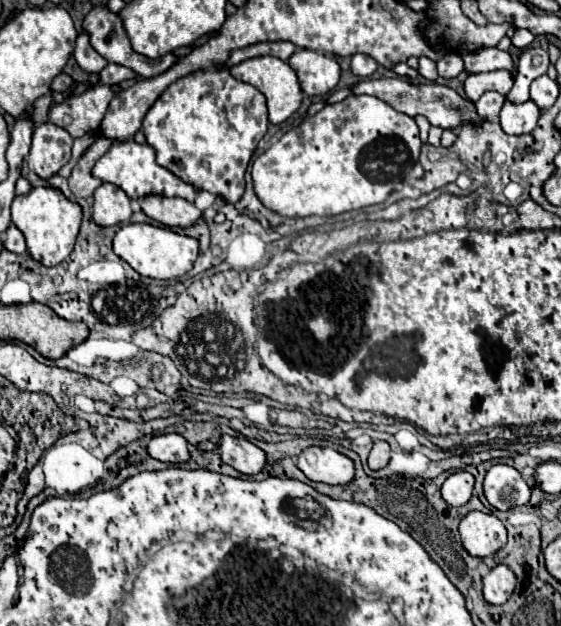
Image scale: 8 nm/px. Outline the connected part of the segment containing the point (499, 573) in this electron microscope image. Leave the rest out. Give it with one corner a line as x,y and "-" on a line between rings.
496,565
484,577
484,599
492,605
502,605
510,599
516,585
516,575
506,565

